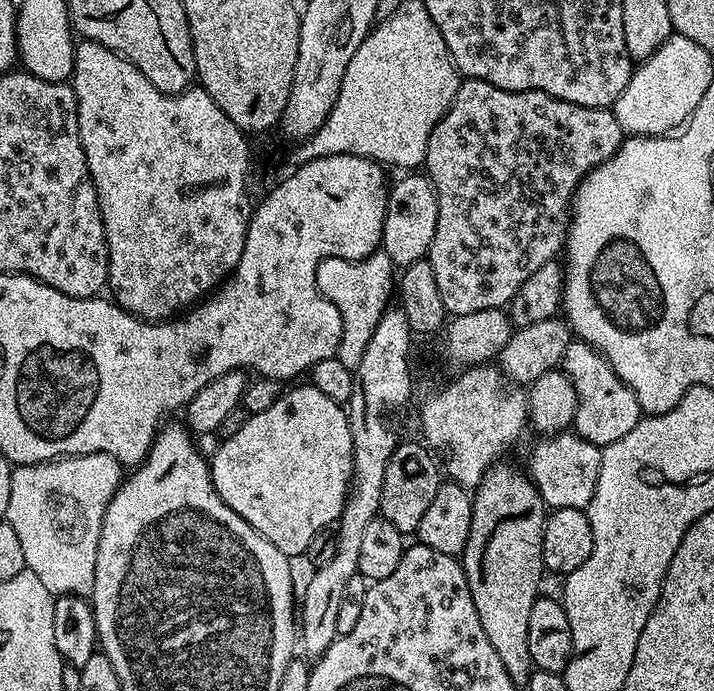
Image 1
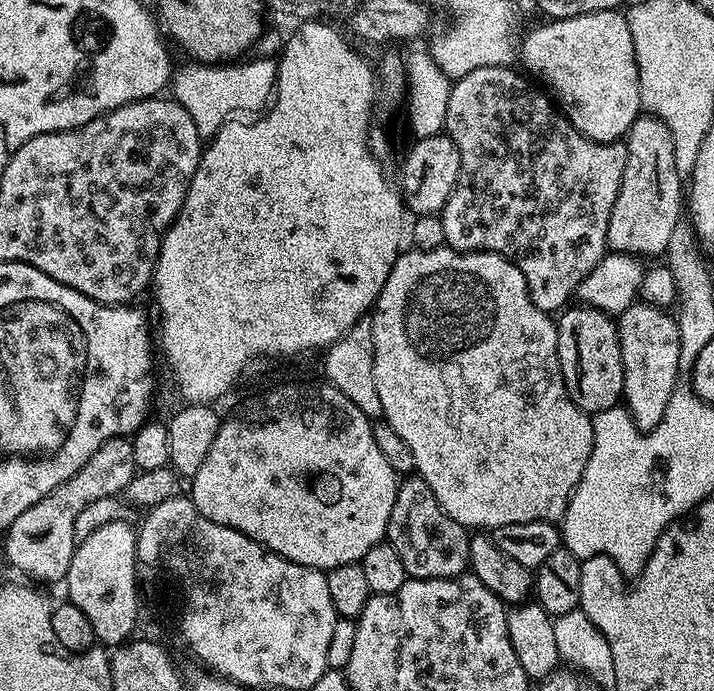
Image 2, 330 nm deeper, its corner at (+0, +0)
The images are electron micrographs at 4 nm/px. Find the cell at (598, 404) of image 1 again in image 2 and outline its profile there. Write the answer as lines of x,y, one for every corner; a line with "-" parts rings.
637,302
619,316
616,326
624,371
622,404
632,415
632,421
640,432
649,432
654,426
658,426
658,422
662,422
662,414
666,414
666,402
670,402
670,398
676,393
676,379
682,375
680,325
668,315
663,308

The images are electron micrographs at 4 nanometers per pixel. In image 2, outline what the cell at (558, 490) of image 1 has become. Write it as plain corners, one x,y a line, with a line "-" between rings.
447,246
429,252
411,251
401,251
394,262
390,278
386,278
386,286
382,286
370,316
374,338
374,386
382,402
383,419
392,427
394,434
406,442
410,454
414,454
415,471
428,483
430,490
434,490
434,498
438,498
442,510
446,510
446,514
450,514
450,518
454,518
454,522
464,528
495,530
535,520
563,521
568,500
582,478
582,470
586,470
594,442
594,430
592,416
572,401
564,385
558,362
556,320
534,306
526,278
522,278
522,270
518,270
512,260
499,256
497,252
459,252

